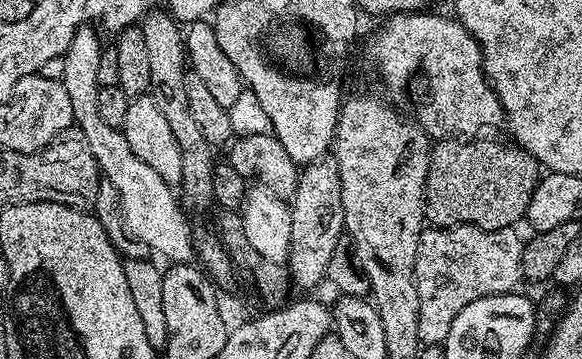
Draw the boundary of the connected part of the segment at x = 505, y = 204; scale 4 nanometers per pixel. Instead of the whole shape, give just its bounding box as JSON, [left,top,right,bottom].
[425,138,543,230]

